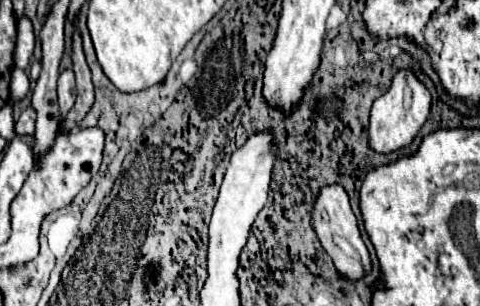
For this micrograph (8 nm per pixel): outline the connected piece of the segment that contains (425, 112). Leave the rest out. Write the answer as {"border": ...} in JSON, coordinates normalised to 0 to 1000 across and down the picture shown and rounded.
{"border":[[[835,222],[823,235],[810,294],[777,333],[773,353],[773,405],[769,405],[769,464],[781,497],[810,503],[827,484],[852,477],[885,392],[894,386],[898,359],[898,301],[894,288],[869,255],[856,222]]]}

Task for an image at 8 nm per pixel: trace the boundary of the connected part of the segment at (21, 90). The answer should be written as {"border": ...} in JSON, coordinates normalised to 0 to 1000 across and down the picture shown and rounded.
{"border":[[[27,222],[19,288],[23,288],[23,320],[27,327],[44,327],[60,301],[60,248],[52,242],[52,229]]]}

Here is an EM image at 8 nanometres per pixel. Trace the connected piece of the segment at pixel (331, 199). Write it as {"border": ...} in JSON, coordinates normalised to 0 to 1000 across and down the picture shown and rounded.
{"border":[[[690,601],[690,608],[665,614],[665,634],[660,634],[656,673],[652,673],[648,739],[652,739],[669,804],[677,810],[677,824],[698,856],[698,876],[723,915],[748,915],[748,908],[756,908],[756,895],[765,895],[773,882],[773,843],[769,843],[765,804],[752,784],[752,765],[744,745],[744,712],[727,673],[727,641],[723,641],[715,608]]]}

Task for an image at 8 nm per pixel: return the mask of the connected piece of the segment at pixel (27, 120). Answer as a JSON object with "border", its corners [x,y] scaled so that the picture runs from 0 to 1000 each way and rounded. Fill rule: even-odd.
{"border":[[[56,353],[56,359],[40,379],[40,392],[31,399],[31,438],[35,438],[35,444],[69,438],[69,425],[73,425],[73,366],[69,366],[69,353]]]}

